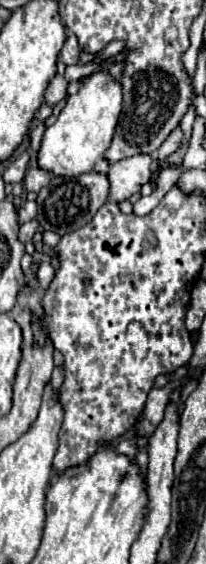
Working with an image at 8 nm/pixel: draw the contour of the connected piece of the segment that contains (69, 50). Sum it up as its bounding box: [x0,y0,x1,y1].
[60,32,80,64]

